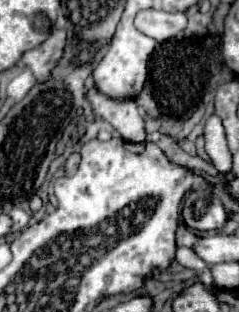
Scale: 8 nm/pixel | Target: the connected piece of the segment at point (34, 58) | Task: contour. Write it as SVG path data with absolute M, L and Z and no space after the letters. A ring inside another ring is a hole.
M52 30L50 38L34 50L28 50L22 56L22 64L28 66L38 84L48 82L54 66L58 66L58 58L62 58L62 50L66 48L66 30Z

